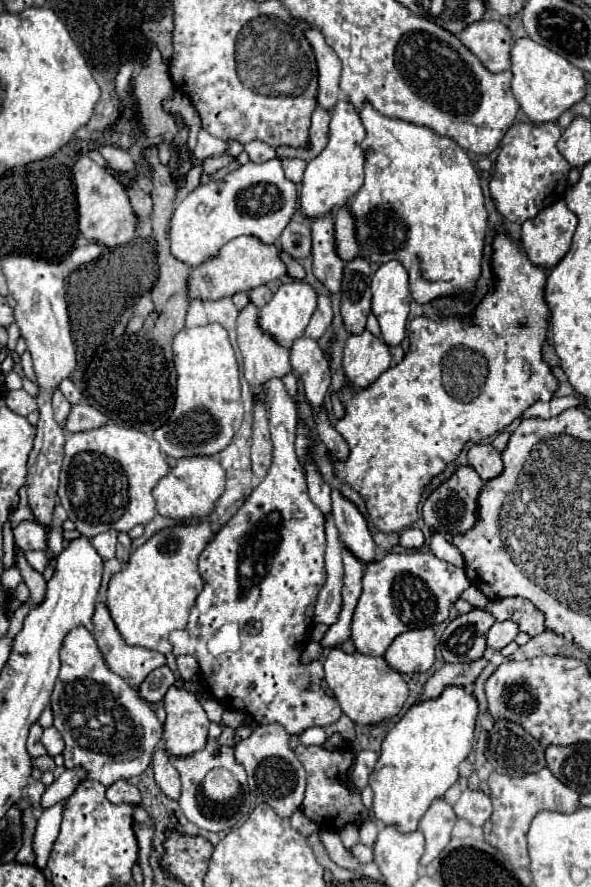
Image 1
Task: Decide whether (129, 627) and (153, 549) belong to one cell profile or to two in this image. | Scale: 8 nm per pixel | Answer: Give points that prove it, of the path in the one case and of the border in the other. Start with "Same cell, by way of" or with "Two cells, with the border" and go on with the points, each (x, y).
Same cell, by way of (139, 588)

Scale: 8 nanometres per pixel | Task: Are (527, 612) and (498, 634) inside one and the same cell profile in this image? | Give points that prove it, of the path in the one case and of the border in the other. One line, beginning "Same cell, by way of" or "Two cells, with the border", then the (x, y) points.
Two cells, with the border (495, 621), (503, 622), (506, 620), (512, 620), (512, 622), (516, 622), (516, 624), (519, 626), (520, 632)

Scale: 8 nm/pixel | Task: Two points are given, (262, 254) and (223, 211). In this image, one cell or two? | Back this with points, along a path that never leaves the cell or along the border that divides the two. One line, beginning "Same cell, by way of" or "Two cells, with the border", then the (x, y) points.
Two cells, with the border (211, 257), (219, 253), (220, 248), (224, 244), (240, 236), (253, 236), (254, 238), (259, 238), (260, 242), (264, 244), (277, 244)

